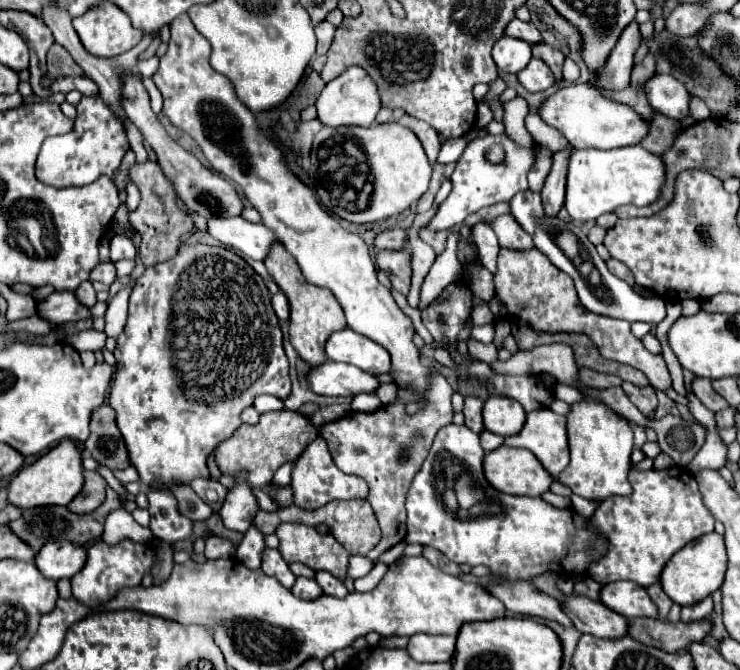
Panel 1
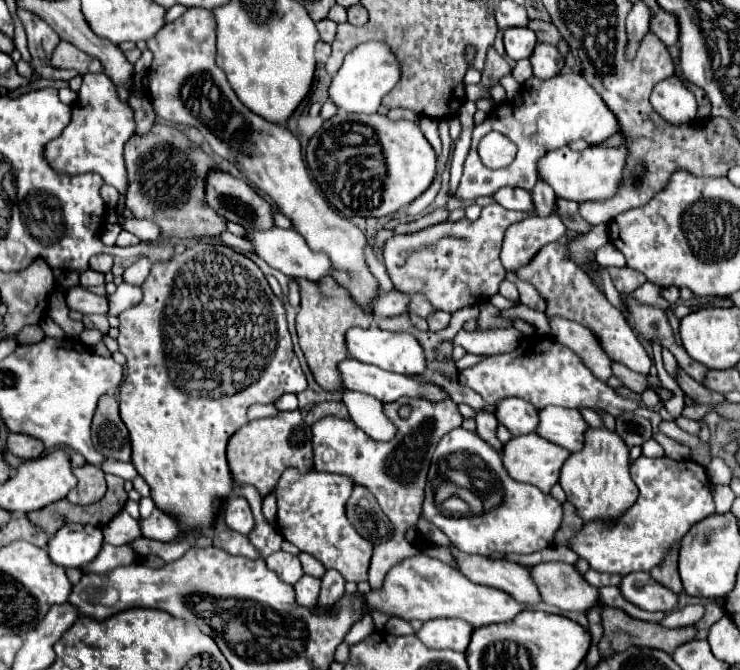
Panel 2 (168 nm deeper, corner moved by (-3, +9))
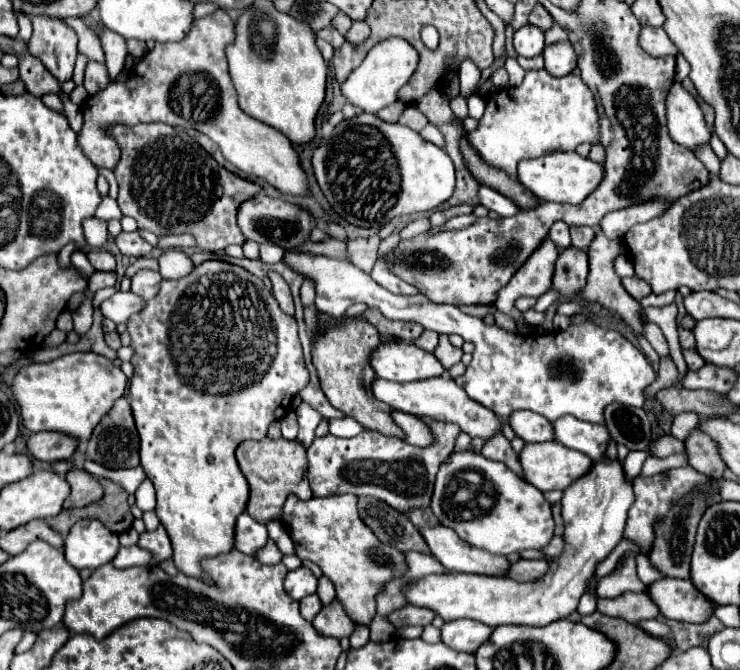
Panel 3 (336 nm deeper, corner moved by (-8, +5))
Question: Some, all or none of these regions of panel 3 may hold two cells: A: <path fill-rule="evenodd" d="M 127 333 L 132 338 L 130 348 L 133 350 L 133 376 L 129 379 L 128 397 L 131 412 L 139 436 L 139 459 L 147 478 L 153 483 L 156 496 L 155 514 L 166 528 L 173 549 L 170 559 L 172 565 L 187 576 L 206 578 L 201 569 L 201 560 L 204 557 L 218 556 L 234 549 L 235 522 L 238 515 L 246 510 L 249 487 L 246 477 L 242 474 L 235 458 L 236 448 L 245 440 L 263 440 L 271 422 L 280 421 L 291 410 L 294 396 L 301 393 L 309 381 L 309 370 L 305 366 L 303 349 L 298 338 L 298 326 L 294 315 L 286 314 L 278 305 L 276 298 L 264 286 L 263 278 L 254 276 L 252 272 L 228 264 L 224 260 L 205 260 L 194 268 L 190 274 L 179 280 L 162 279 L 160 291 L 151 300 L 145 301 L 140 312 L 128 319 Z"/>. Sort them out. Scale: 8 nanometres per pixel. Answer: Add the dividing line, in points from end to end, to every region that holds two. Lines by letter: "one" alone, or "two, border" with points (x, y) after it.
A: one

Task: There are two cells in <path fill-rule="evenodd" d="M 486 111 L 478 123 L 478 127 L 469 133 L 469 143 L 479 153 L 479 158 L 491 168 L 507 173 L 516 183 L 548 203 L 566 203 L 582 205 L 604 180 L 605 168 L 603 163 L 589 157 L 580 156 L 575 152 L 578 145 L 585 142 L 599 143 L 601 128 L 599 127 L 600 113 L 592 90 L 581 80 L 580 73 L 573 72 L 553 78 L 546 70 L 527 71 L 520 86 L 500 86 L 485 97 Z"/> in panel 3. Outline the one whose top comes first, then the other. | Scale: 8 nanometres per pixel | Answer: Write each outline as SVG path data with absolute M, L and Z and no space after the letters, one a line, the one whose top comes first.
M546 70L527 71L520 86L500 86L485 97L486 111L478 127L469 133L469 143L491 168L507 173L516 183L517 164L552 152L575 151L585 142L599 143L600 113L592 90L573 72L553 78Z
M575 151L552 152L538 158L521 160L517 164L517 179L519 183L548 203L566 203L582 205L604 180L605 168L603 163L596 162L589 157L580 156Z

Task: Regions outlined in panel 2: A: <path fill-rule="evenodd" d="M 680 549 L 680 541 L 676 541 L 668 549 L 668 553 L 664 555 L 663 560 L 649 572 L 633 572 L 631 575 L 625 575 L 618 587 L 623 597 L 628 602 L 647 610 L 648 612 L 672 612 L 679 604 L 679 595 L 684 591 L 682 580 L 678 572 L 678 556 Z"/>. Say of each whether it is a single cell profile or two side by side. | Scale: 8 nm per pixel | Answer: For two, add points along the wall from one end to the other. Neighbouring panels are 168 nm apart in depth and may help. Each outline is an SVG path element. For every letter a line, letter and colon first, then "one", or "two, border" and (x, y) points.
A: two, border (649, 572), (655, 580), (658, 580), (679, 594)

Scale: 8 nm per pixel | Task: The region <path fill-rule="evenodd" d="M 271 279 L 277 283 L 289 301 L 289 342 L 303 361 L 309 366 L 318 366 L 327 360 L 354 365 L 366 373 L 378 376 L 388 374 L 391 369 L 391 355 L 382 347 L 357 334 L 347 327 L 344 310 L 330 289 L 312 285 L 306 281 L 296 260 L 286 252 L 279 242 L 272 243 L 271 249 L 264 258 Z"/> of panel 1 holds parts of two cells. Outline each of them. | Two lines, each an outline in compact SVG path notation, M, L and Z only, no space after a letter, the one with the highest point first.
M279 242L272 243L271 249L264 258L264 265L268 269L271 279L277 283L279 290L282 290L289 301L289 342L293 349L303 361L309 366L318 366L325 361L325 341L331 333L340 331L347 327L344 310L334 293L330 289L312 285L306 281L304 275L297 265L296 260L286 252L286 248Z
M350 327L331 333L325 341L324 352L327 360L354 365L374 376L388 374L391 369L390 353Z

